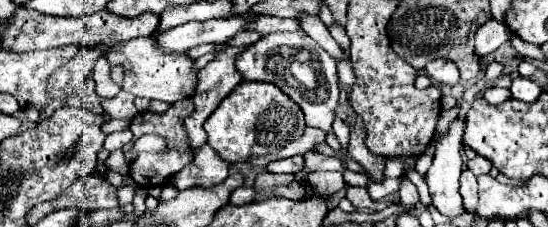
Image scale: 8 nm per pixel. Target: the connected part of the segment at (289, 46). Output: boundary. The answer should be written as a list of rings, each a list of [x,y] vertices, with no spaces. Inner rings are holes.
[[[295,31],[295,33],[271,33],[261,37],[257,43],[249,45],[239,57],[237,57],[237,71],[241,71],[245,81],[267,81],[277,85],[283,93],[287,93],[305,113],[305,121],[309,127],[319,127],[327,133],[327,145],[345,159],[347,169],[355,171],[355,173],[363,173],[363,169],[343,151],[341,143],[337,141],[335,133],[333,133],[333,119],[335,119],[335,107],[339,101],[339,85],[337,85],[337,63],[335,59],[323,49],[319,47],[309,35],[305,35],[303,31]]]

